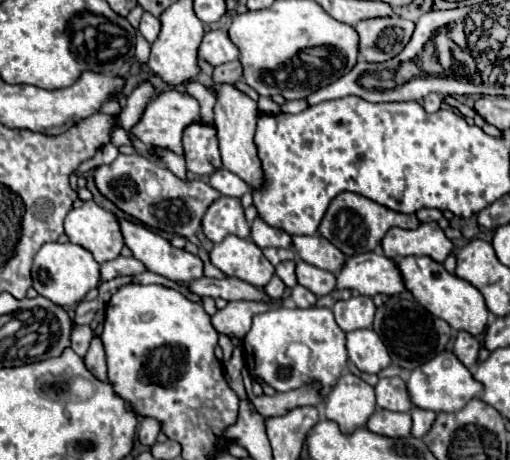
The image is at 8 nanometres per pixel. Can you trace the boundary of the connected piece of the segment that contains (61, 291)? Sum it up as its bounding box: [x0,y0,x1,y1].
[32,243,100,307]

